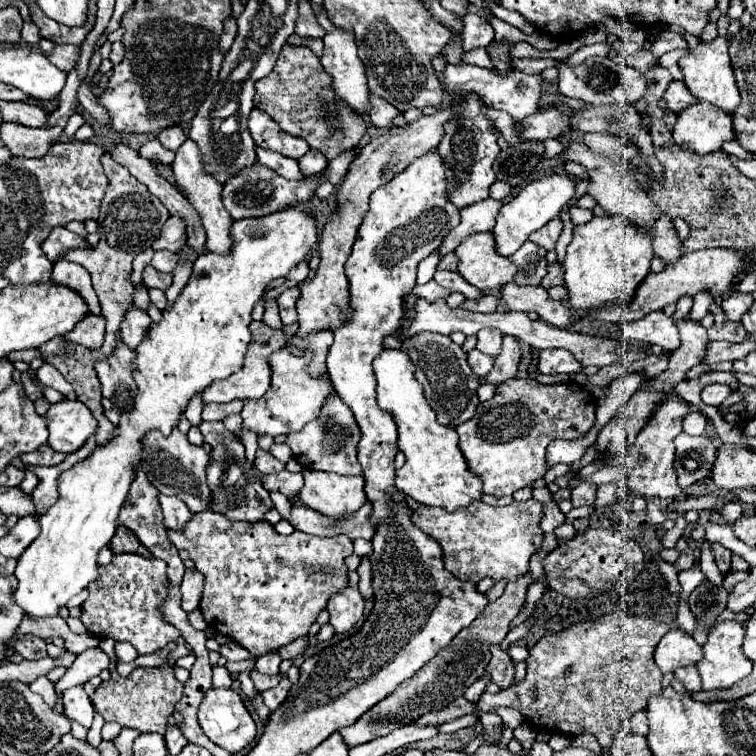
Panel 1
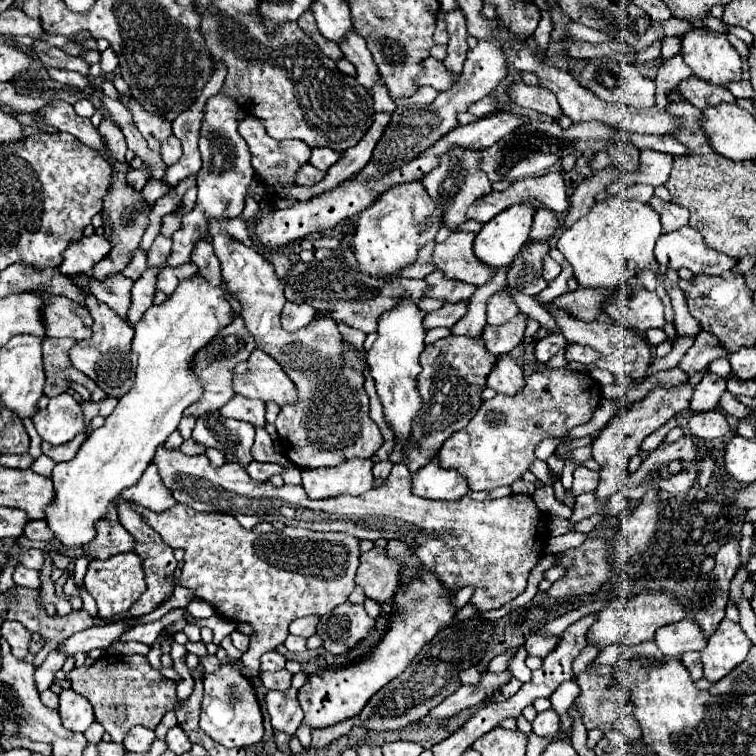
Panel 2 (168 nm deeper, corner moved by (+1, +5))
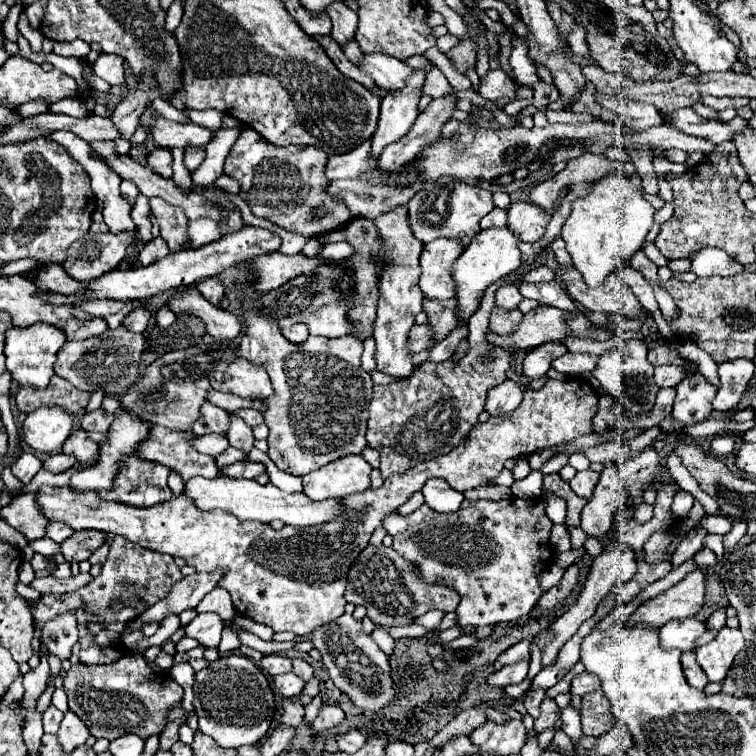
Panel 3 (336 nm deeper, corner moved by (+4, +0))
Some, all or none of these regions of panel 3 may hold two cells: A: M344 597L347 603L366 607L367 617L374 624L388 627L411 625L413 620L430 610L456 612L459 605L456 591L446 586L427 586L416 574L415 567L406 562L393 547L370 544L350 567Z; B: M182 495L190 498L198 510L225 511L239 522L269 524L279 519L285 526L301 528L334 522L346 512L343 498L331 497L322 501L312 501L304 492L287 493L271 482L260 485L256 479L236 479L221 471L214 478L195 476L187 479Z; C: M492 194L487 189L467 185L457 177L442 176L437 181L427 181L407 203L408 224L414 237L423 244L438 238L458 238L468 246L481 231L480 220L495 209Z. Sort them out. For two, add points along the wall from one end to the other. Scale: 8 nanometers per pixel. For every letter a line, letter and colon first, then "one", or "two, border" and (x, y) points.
A: one
B: one
C: one

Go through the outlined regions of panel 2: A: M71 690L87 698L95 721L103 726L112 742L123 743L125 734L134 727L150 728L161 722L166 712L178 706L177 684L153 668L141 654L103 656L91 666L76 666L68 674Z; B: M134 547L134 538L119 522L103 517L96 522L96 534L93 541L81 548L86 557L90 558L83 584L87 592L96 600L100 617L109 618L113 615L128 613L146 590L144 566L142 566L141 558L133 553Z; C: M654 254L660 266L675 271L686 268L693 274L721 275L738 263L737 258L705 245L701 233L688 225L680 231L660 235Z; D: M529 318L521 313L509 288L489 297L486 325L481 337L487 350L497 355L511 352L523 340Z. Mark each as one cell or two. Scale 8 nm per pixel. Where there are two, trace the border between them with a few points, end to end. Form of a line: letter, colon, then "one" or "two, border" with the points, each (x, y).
A: one
B: two, border (132, 552), (119, 552), (104, 559), (90, 559)
C: one
D: two, border (520, 311), (502, 323), (486, 324)

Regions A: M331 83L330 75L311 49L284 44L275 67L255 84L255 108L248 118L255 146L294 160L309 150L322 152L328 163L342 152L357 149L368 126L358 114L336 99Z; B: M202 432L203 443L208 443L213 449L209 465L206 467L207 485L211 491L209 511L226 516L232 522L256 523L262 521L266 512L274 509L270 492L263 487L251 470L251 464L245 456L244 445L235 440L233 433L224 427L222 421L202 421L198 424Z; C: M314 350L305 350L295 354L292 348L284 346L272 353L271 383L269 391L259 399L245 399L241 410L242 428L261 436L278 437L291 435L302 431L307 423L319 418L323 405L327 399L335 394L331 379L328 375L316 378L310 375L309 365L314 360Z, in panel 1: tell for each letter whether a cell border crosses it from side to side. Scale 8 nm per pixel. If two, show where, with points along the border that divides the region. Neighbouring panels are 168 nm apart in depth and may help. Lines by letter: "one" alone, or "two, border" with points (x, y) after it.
A: two, border (255, 108), (264, 111), (287, 132), (299, 136), (310, 149)
B: one
C: one

